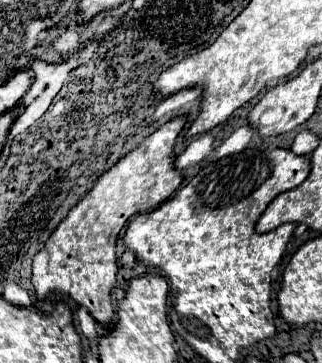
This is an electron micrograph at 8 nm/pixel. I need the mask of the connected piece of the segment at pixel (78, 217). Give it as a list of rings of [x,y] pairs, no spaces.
[[[185,116],[157,128],[133,152],[107,170],[93,190],[71,208],[67,218],[55,228],[47,244],[33,258],[31,282],[39,300],[45,300],[51,292],[63,292],[69,294],[75,304],[85,306],[97,324],[105,326],[113,320],[111,288],[117,276],[117,236],[127,220],[155,210],[179,188],[183,176],[173,168],[173,144],[183,126]]]

